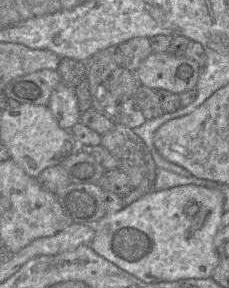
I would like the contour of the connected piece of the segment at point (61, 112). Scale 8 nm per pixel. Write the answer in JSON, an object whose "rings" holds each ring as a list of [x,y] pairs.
{"rings":[[[60,82],[52,92],[48,108],[60,128],[69,131],[80,122],[81,111],[75,94],[75,88]]]}

